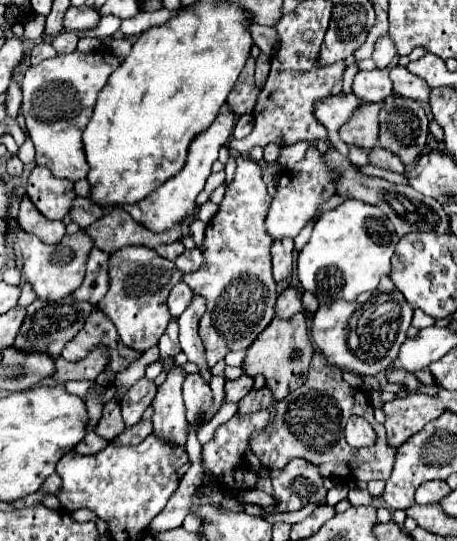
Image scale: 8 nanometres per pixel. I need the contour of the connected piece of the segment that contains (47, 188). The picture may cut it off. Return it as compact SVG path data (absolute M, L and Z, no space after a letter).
M35 166L27 180L27 194L49 220L63 220L77 198L71 180L55 178L49 168Z

